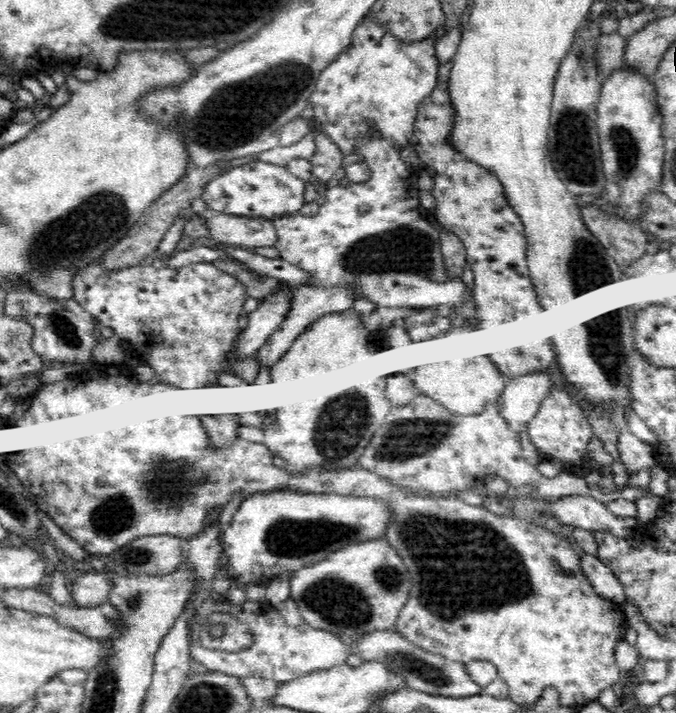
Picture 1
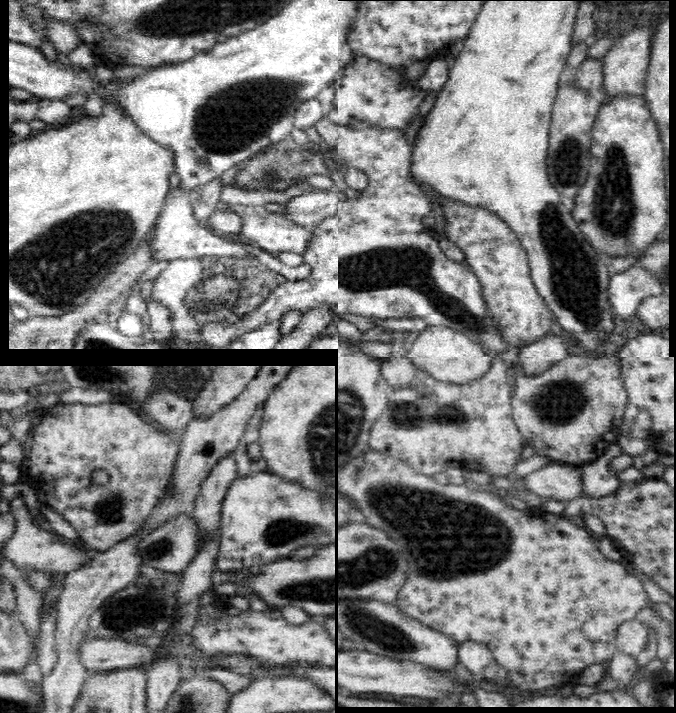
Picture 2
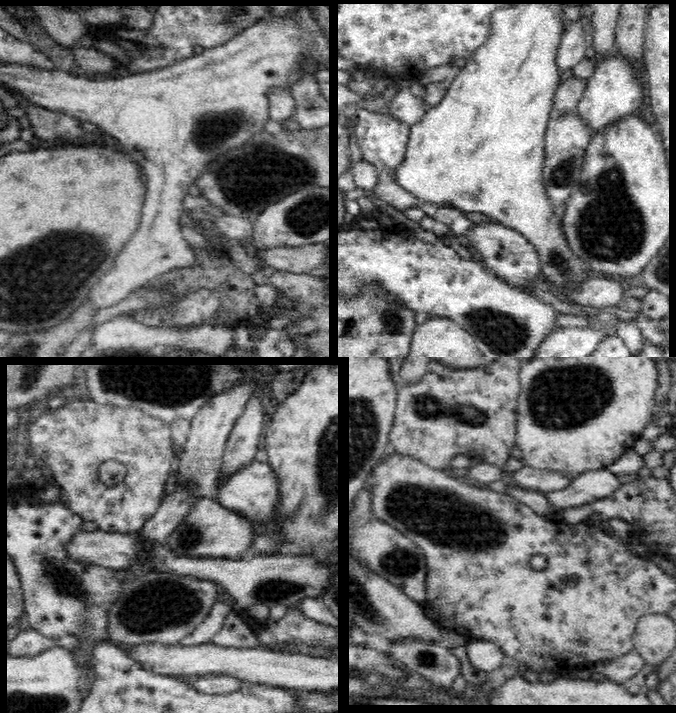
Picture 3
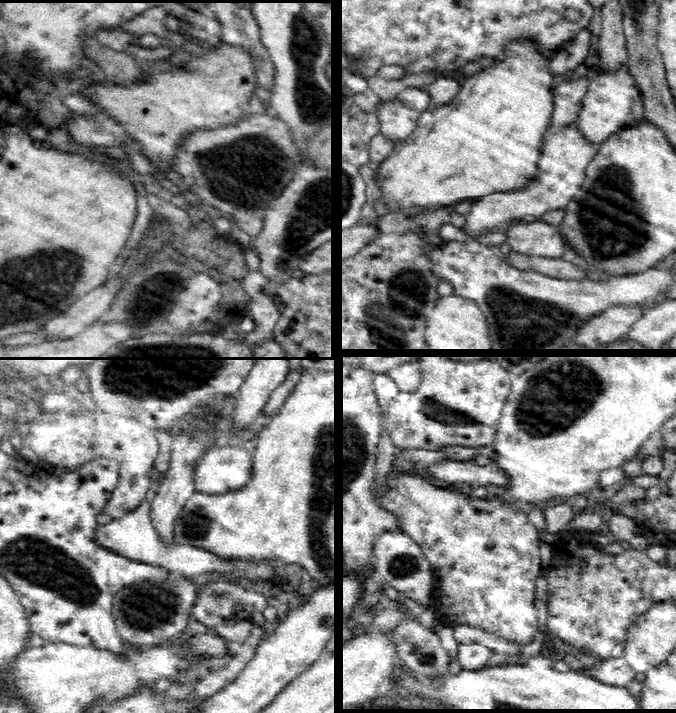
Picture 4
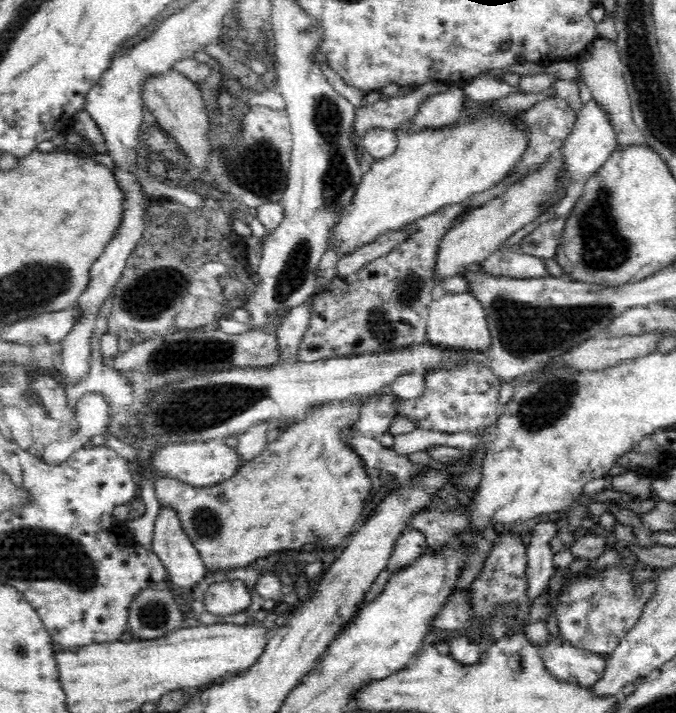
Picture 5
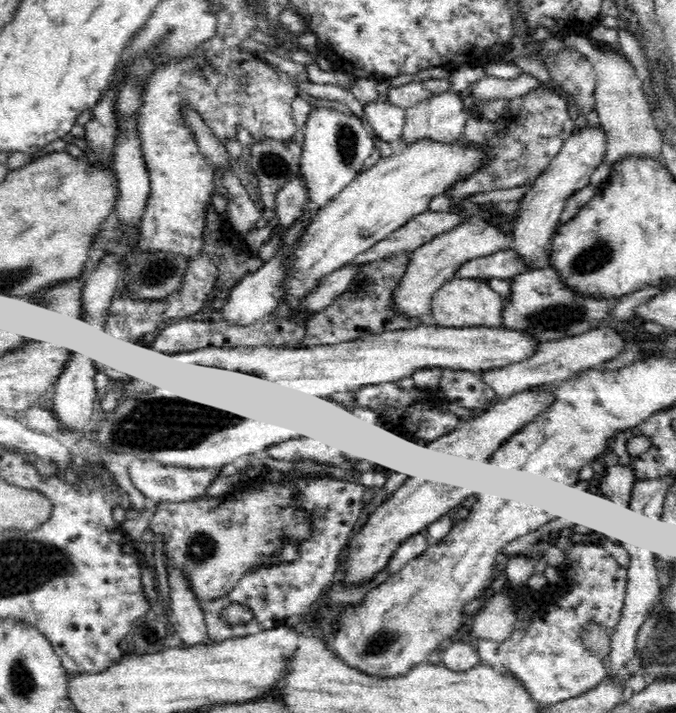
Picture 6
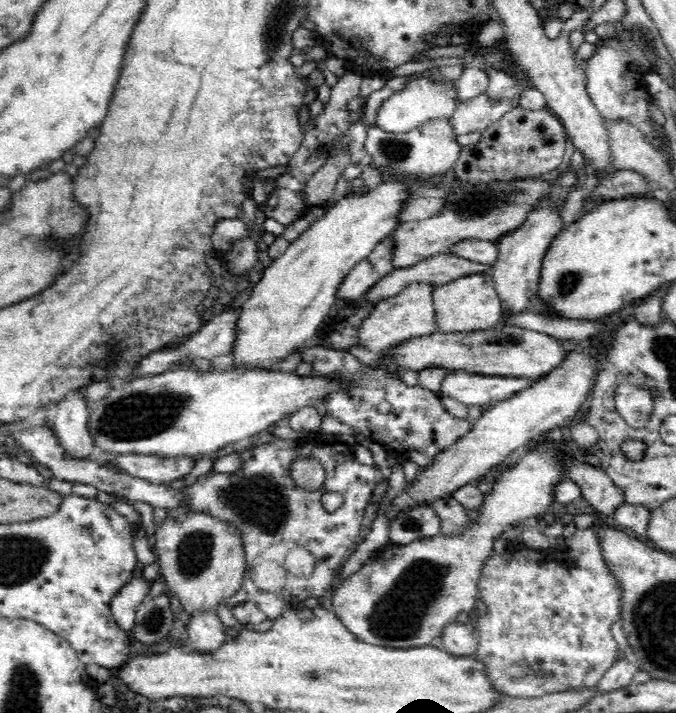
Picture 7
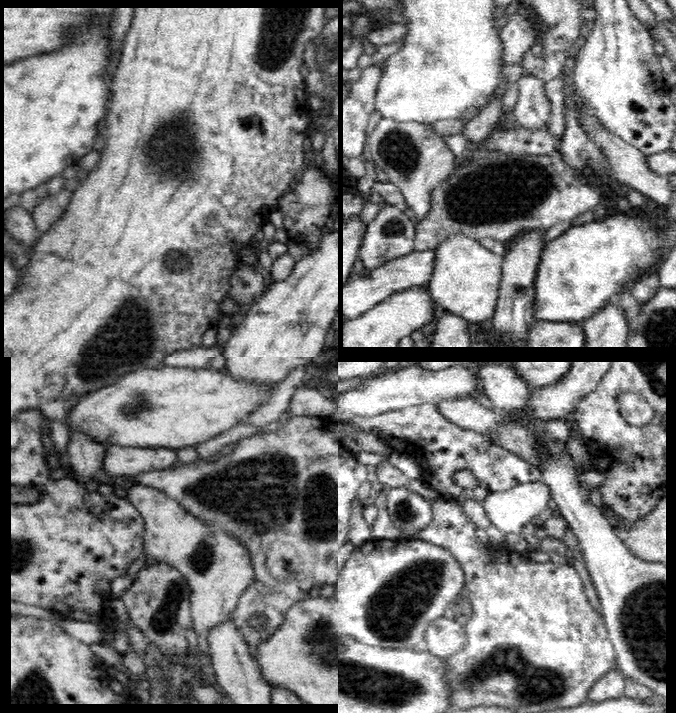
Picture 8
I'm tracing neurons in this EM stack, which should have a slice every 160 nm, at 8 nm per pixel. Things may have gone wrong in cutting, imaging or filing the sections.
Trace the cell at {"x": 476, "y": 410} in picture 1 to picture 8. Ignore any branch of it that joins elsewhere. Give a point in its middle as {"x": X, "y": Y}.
{"x": 467, "y": 277}

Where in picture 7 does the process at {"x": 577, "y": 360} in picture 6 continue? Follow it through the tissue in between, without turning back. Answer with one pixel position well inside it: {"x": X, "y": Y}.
{"x": 471, "y": 390}

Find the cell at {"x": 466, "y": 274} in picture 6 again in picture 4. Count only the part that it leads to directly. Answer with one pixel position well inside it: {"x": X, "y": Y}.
{"x": 558, "y": 268}

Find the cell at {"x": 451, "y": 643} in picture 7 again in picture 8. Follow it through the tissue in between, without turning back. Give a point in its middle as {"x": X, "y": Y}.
{"x": 446, "y": 637}

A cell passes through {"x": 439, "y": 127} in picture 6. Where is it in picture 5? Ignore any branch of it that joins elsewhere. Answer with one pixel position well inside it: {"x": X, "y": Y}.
{"x": 445, "y": 109}

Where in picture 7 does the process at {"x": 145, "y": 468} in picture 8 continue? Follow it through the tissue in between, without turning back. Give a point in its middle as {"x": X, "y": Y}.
{"x": 157, "y": 470}

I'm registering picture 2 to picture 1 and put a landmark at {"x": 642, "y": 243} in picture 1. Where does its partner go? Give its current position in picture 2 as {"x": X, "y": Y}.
{"x": 637, "y": 253}

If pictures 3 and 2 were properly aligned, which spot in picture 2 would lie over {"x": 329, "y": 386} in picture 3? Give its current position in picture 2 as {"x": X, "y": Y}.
{"x": 320, "y": 387}

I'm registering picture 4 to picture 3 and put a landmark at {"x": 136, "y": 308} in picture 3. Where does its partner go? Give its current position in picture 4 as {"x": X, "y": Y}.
{"x": 138, "y": 306}

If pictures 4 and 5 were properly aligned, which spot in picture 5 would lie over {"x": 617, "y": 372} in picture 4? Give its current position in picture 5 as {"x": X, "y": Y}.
{"x": 613, "y": 376}

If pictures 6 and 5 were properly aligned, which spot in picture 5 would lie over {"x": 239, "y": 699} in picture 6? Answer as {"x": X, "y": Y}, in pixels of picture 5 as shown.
{"x": 244, "y": 684}

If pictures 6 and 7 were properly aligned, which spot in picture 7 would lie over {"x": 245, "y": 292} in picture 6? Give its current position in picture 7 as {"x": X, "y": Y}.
{"x": 241, "y": 305}

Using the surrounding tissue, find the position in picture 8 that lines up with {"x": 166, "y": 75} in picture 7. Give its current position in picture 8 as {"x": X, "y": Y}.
{"x": 169, "y": 82}

